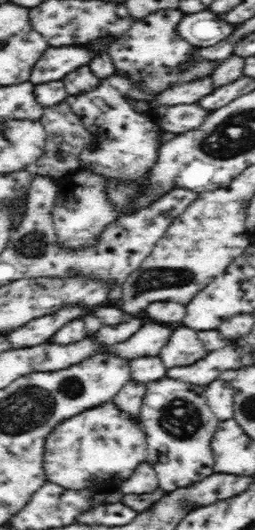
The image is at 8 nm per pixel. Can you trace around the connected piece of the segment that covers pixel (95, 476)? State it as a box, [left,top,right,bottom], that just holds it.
[44,401,147,490]

